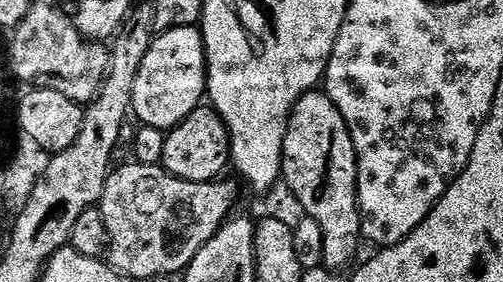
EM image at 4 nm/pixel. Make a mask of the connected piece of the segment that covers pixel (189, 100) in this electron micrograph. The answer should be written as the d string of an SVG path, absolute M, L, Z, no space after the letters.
M196 25L173 27L158 33L148 48L136 75L131 110L142 127L153 126L168 132L200 107L207 89L205 43L200 29Z

